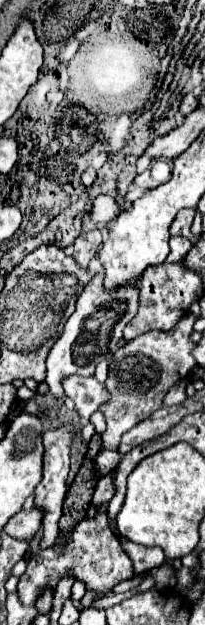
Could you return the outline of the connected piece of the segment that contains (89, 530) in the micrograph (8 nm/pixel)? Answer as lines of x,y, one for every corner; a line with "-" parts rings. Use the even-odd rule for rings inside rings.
96,512
92,518
84,518
82,522
78,522
72,528
70,534
60,532
58,546
50,546
46,550
42,550
38,556
30,558
26,572
20,576
20,582
18,582
18,596
20,596
22,604
32,606
46,588
54,590
56,584
64,576
82,580
86,590
94,592
96,598
106,596
108,592
112,592
112,588
118,582
130,580
134,576
128,554
122,550
120,540
108,526
106,512

